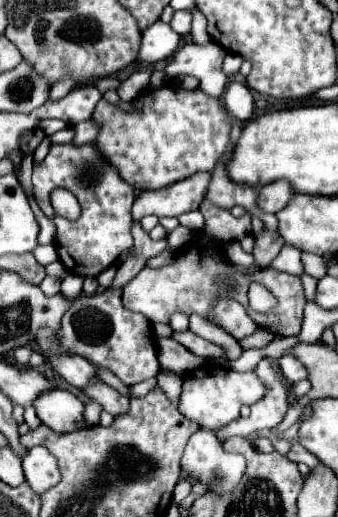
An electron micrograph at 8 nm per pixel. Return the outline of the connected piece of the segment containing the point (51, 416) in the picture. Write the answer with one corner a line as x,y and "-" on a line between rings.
51,389
33,403
37,417
57,433
71,433
83,427
83,403
65,389

